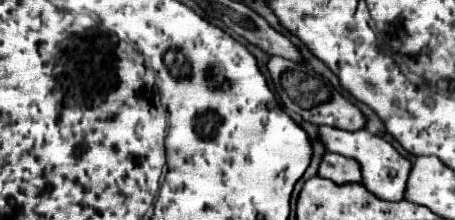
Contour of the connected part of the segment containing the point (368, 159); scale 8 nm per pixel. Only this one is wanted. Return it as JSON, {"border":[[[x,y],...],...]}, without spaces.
{"border":[[[319,127],[319,135],[321,135],[321,141],[325,143],[327,151],[359,161],[363,185],[373,195],[387,199],[387,201],[403,201],[405,199],[405,187],[407,187],[407,179],[409,179],[409,171],[411,171],[413,163],[407,157],[403,157],[389,141],[385,141],[383,137],[377,137],[369,131],[349,133],[349,131],[341,131],[341,129],[333,129],[333,127]]]}

